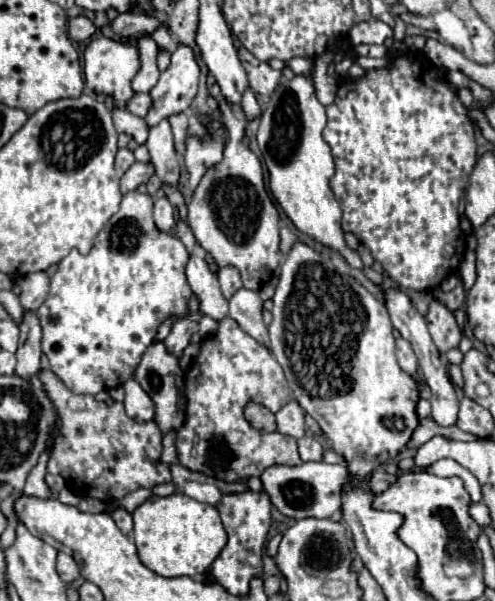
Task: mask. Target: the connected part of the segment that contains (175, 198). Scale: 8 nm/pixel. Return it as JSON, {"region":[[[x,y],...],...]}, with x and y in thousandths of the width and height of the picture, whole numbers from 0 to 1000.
{"region":[[[329,306],[329,316],[333,316],[337,333],[341,333],[349,343],[362,346],[362,359],[374,366],[374,359],[378,359],[378,346],[374,346],[374,329],[366,326],[366,319],[362,319],[358,313],[341,309],[341,306]]]}

